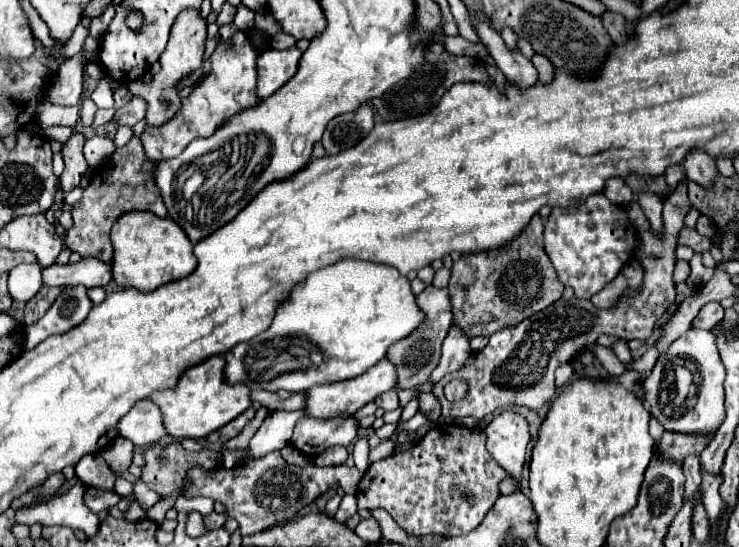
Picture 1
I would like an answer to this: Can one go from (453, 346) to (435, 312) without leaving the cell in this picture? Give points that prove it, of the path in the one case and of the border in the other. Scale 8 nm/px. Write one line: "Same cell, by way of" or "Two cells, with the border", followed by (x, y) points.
Two cells, with the border (429, 379), (432, 371), (438, 366), (442, 343), (453, 324)

